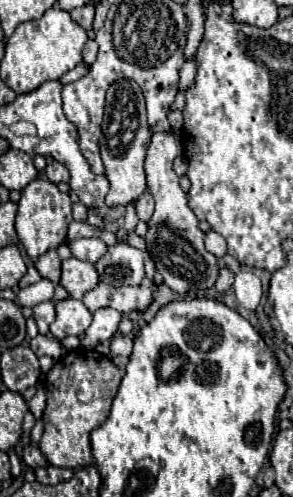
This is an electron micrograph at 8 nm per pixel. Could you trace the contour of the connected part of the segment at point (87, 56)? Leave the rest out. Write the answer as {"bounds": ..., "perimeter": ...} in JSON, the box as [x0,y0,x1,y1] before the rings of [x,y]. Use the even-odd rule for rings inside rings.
{"bounds":[82,40,98,65],"perimeter":[[[88,40],[82,51],[83,62],[91,65],[96,60],[97,53],[98,44],[94,40]]]}

